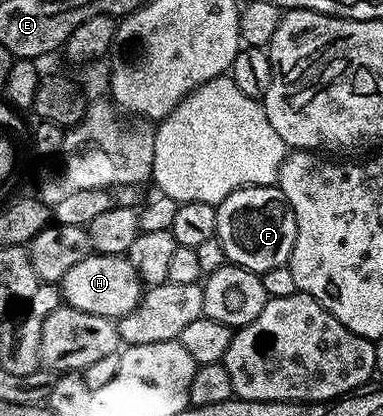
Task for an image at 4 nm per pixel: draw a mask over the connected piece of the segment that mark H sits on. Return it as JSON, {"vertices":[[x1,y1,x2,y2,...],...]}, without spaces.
{"vertices":[[91,254,77,262,63,274,59,281,64,303,75,310,83,310,87,314,99,314,110,318,120,318,131,314,141,305,143,295,143,279,128,255,103,256]]}

